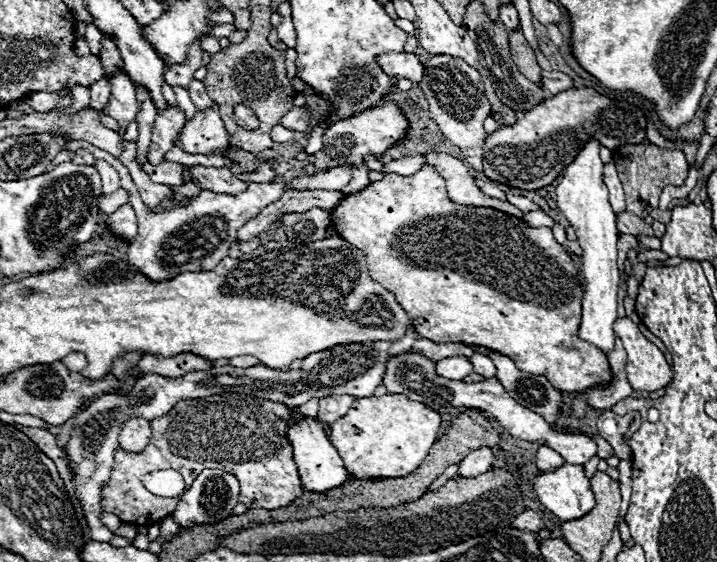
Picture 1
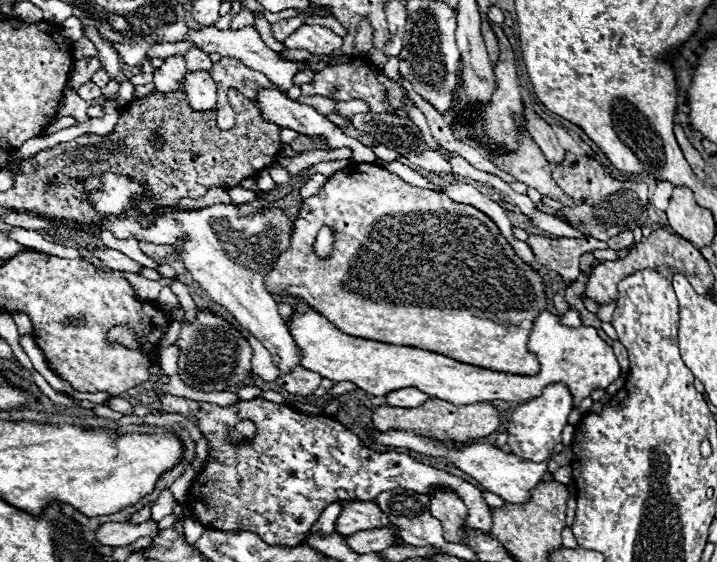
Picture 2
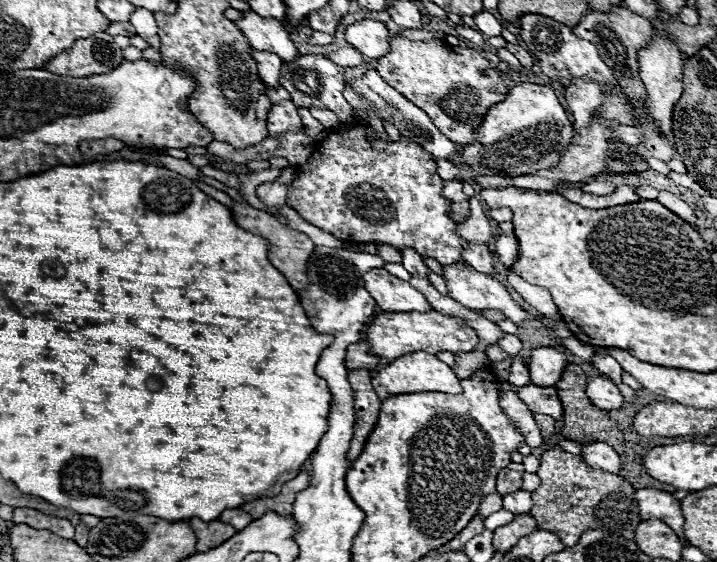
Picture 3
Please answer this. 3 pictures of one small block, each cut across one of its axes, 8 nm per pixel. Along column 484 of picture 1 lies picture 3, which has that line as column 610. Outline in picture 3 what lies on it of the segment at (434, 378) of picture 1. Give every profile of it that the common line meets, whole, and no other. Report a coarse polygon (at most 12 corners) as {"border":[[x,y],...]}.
{"border":[[604,376],[588,378],[586,394],[600,410],[620,410],[622,394]]}

